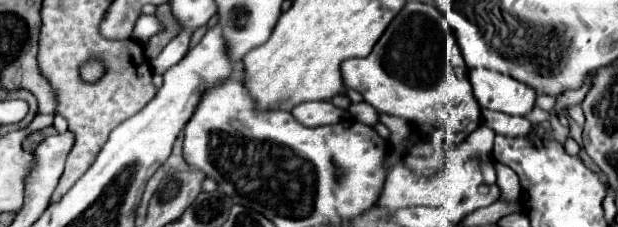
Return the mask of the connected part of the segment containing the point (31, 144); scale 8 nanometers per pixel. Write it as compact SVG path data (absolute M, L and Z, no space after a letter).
M53 126L43 128L43 130L39 130L39 132L33 132L31 136L27 136L27 138L23 140L23 148L25 148L27 152L33 152L35 146L37 146L41 140L45 140L47 136L51 136L51 134L55 134L55 128L53 128Z

